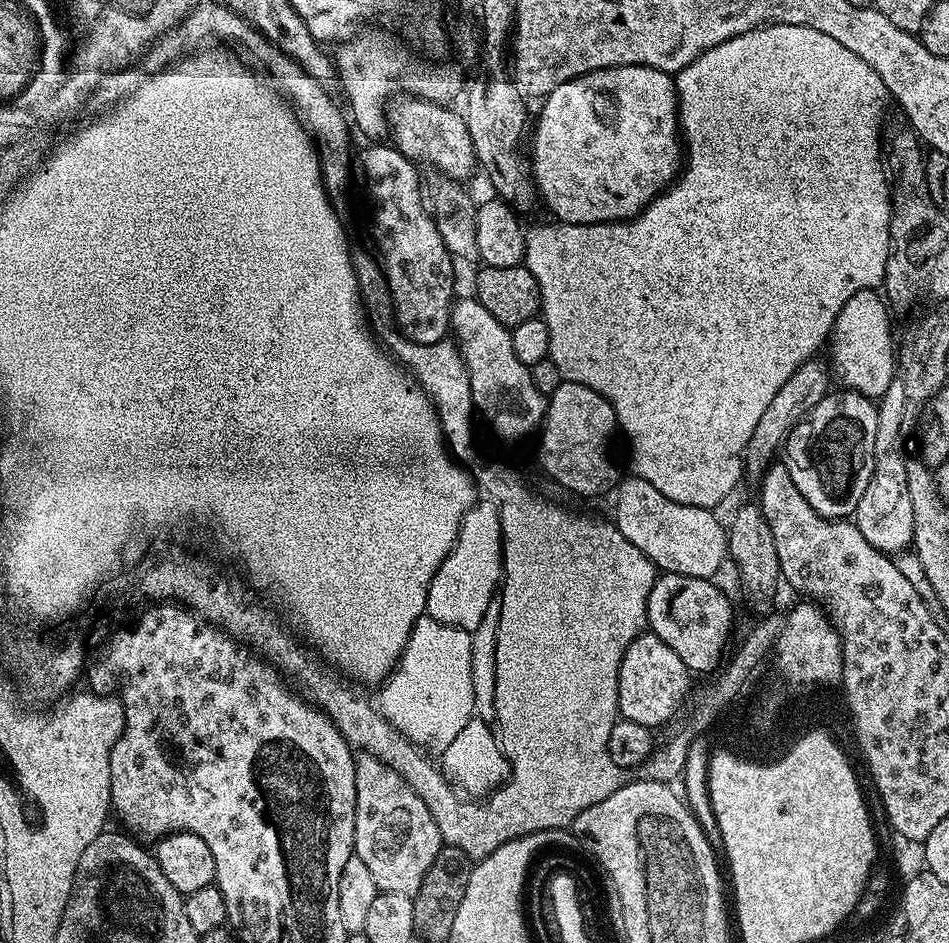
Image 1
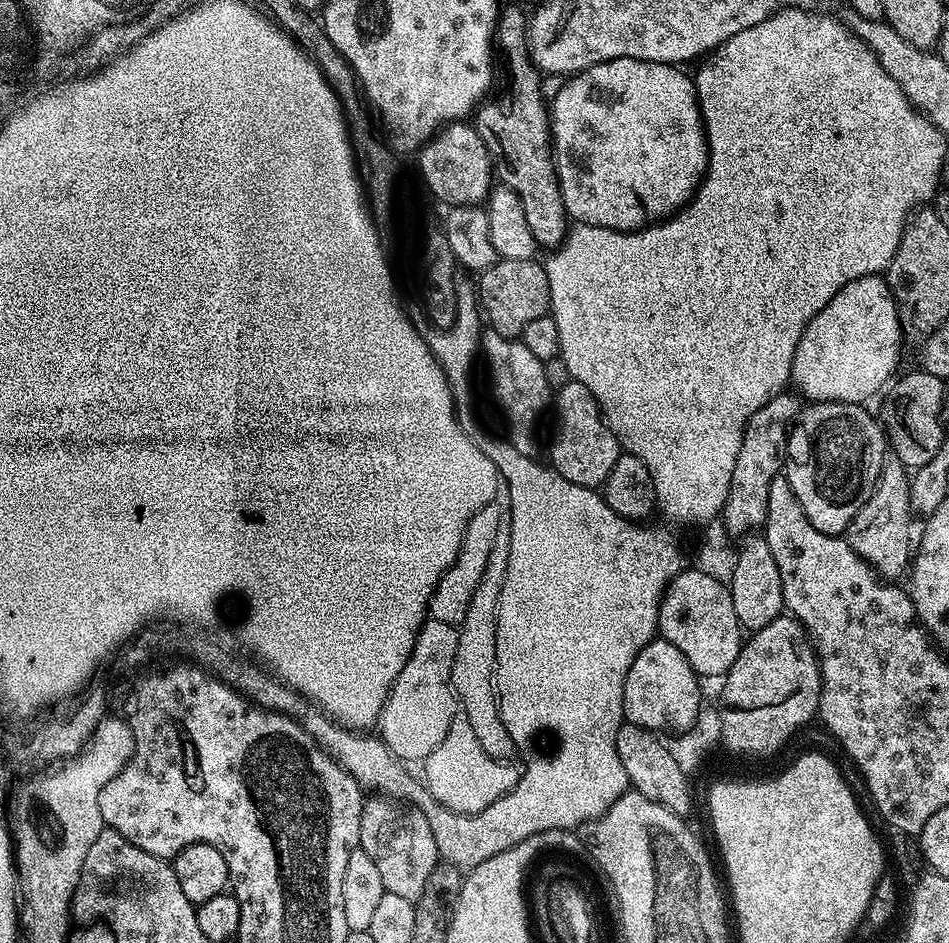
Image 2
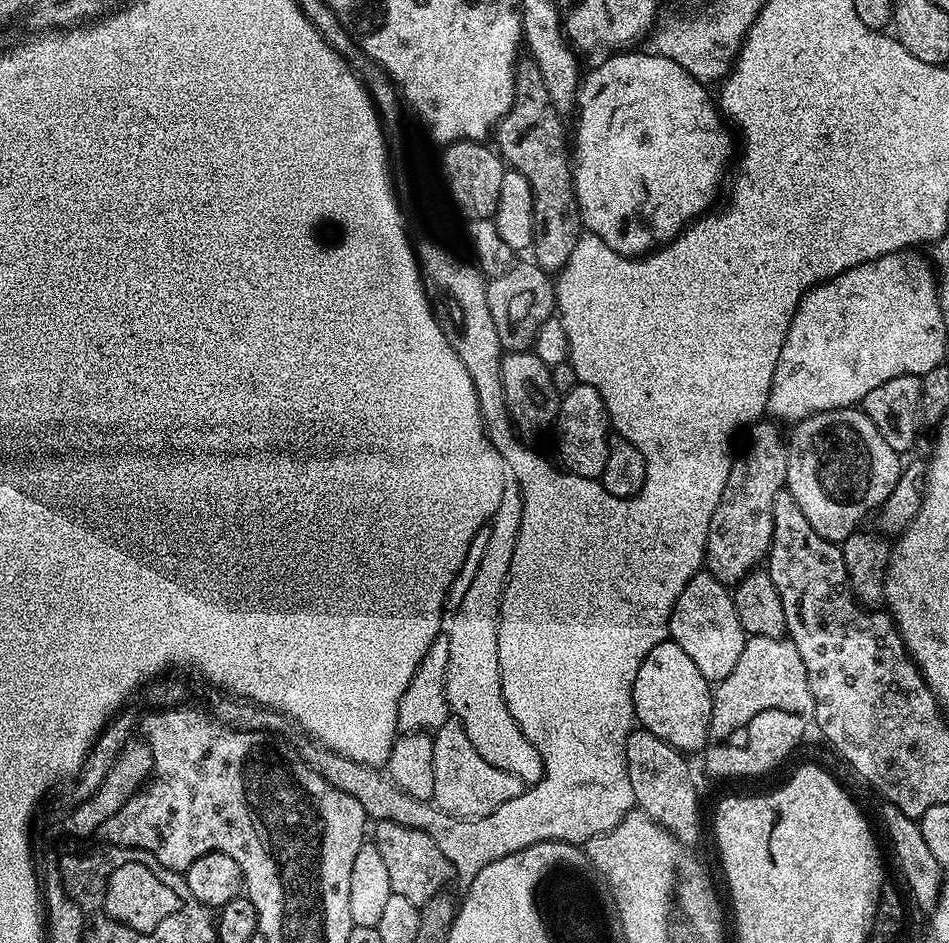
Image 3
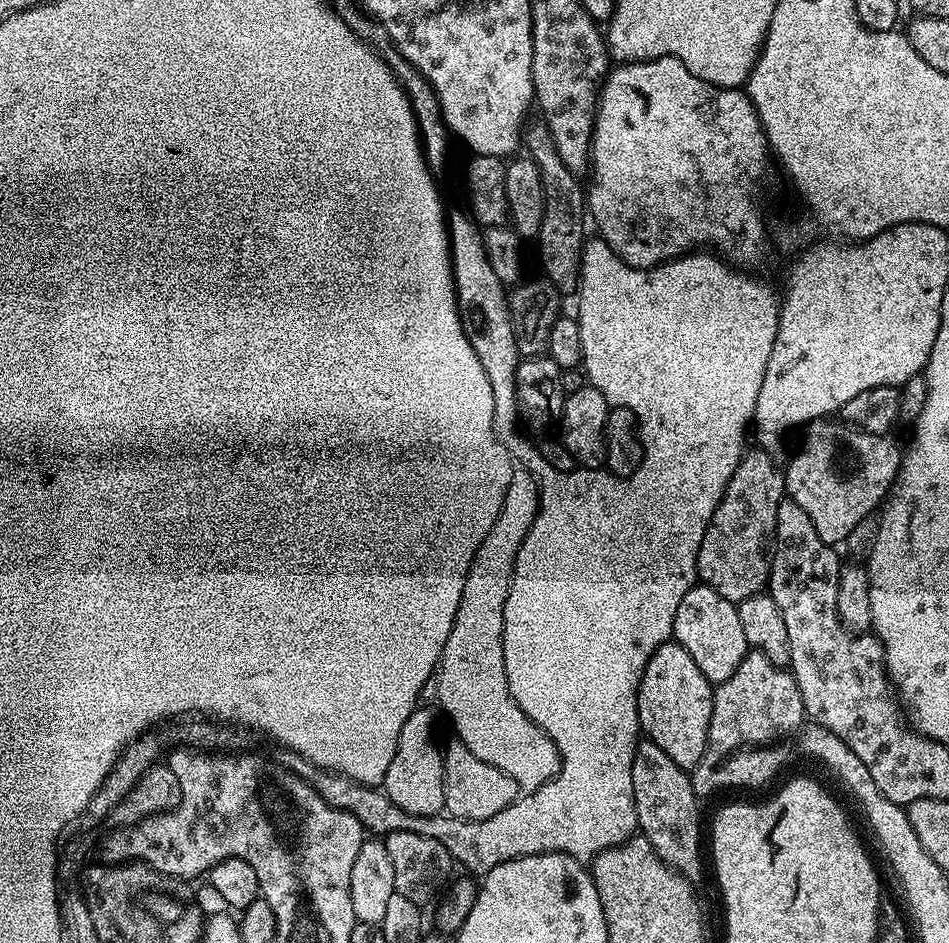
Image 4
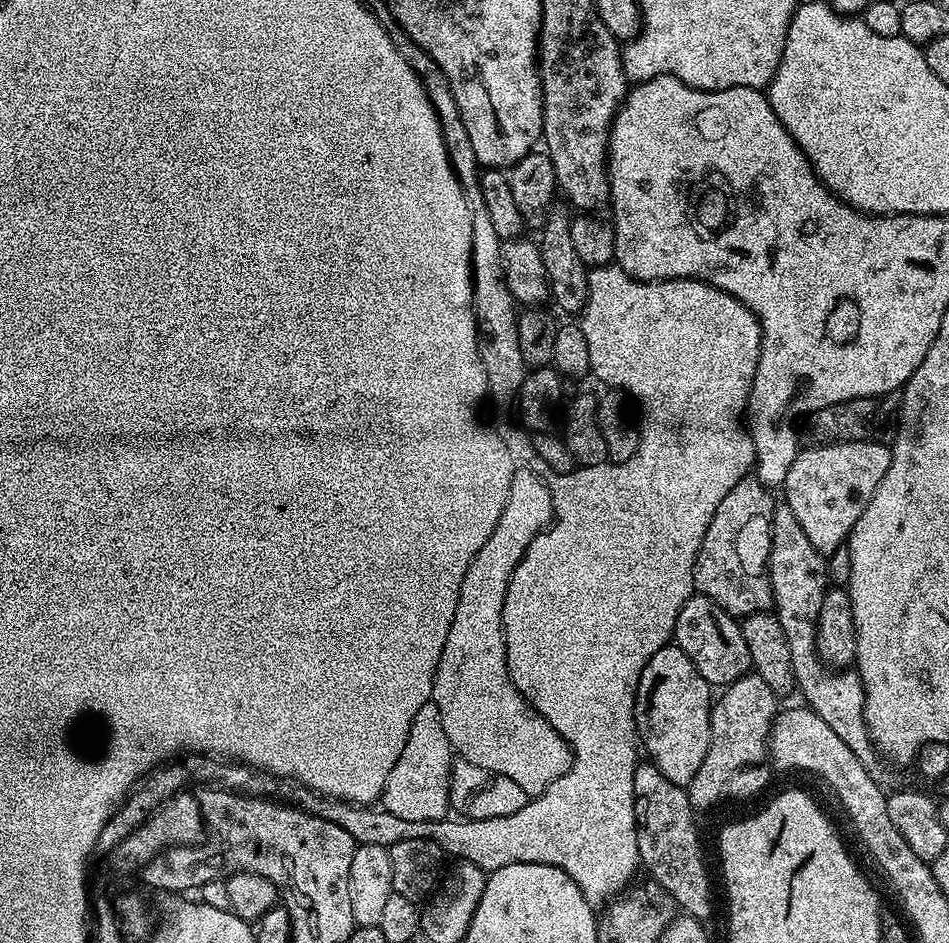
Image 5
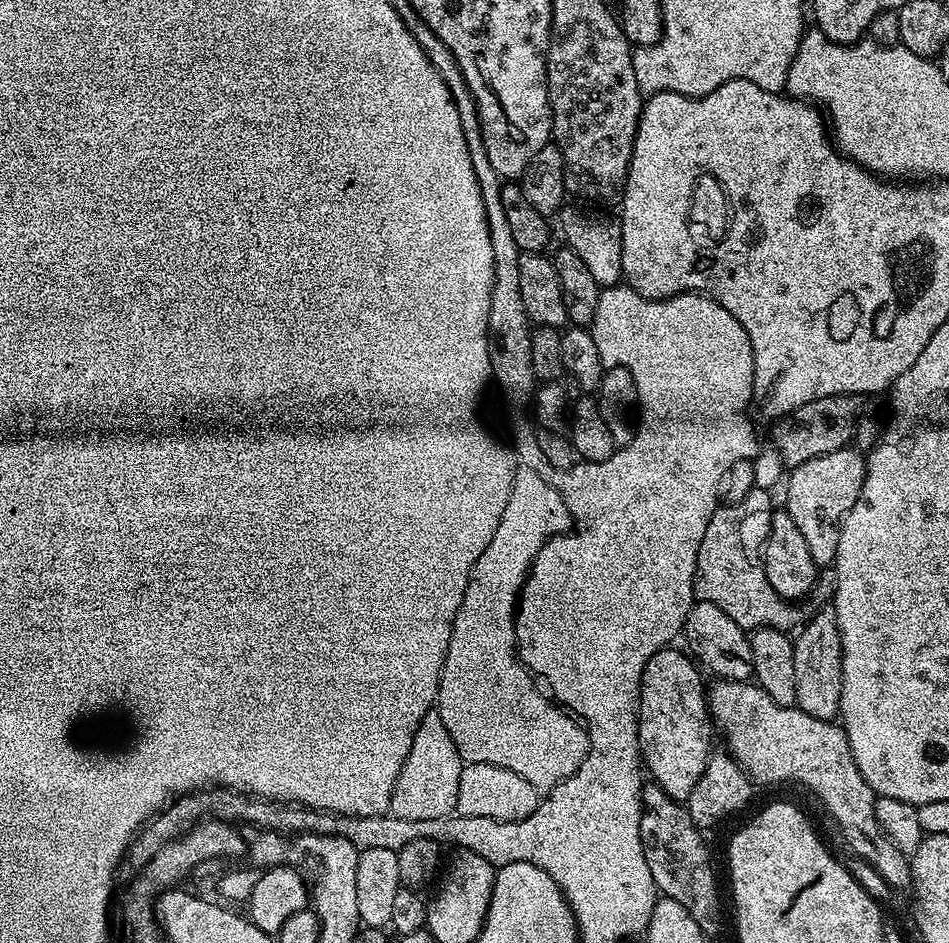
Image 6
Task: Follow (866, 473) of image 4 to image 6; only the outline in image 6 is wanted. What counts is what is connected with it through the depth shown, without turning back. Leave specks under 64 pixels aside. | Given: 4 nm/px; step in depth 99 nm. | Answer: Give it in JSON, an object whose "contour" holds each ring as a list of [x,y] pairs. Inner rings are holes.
{"contour":[[[849,446],[839,448],[830,454],[822,454],[818,458],[810,458],[810,462],[802,462],[797,468],[791,469],[786,476],[786,488],[788,484],[788,504],[786,510],[790,514],[790,518],[794,518],[794,522],[798,525],[798,530],[802,534],[802,538],[806,538],[806,546],[810,549],[810,558],[814,558],[817,569],[824,570],[824,567],[835,565],[836,555],[838,554],[838,534],[840,533],[840,523],[843,522],[845,514],[847,514],[854,506],[854,502],[858,498],[858,494],[862,494],[862,482],[866,478],[866,460],[863,455],[855,447]]]}

